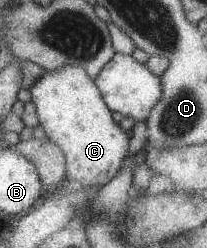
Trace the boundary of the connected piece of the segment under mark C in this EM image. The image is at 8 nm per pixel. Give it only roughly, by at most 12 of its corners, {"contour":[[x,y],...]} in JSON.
{"contour":[[44,70],[28,91],[65,181],[107,184],[128,153],[94,80]]}

